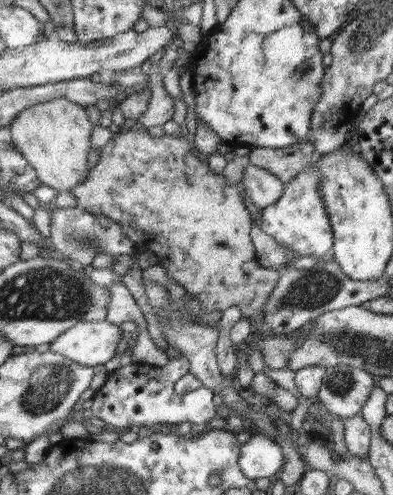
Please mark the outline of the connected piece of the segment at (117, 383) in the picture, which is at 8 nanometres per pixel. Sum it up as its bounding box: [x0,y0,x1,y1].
[91,355,214,430]

